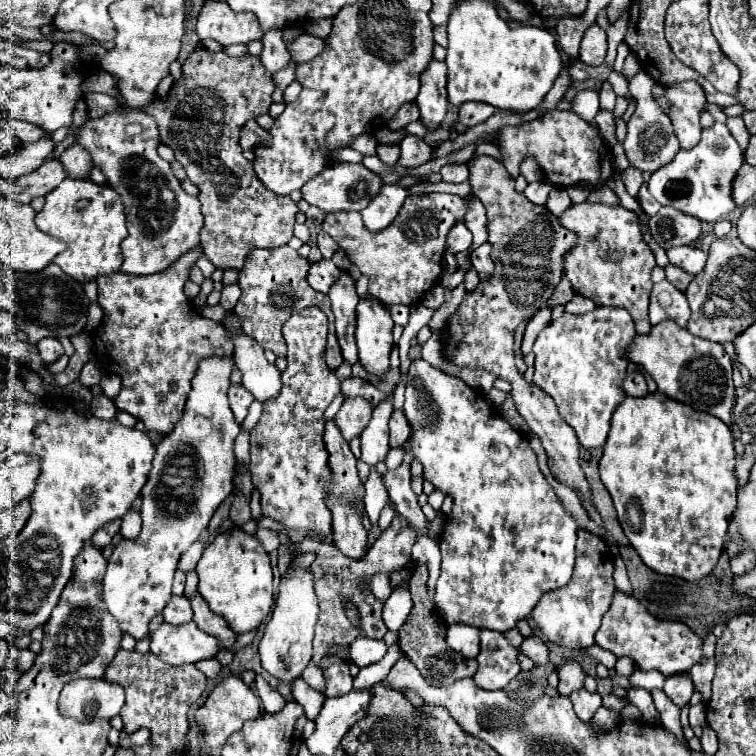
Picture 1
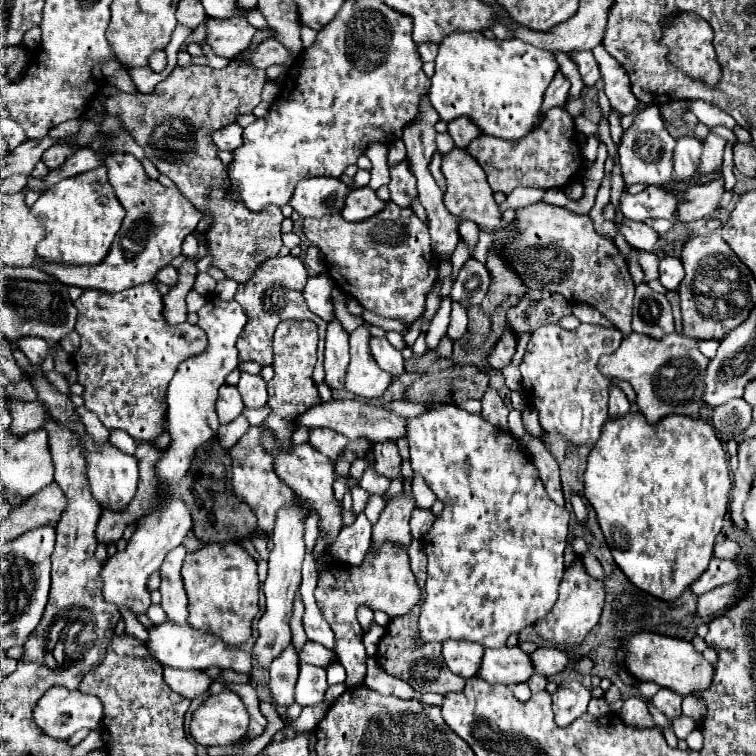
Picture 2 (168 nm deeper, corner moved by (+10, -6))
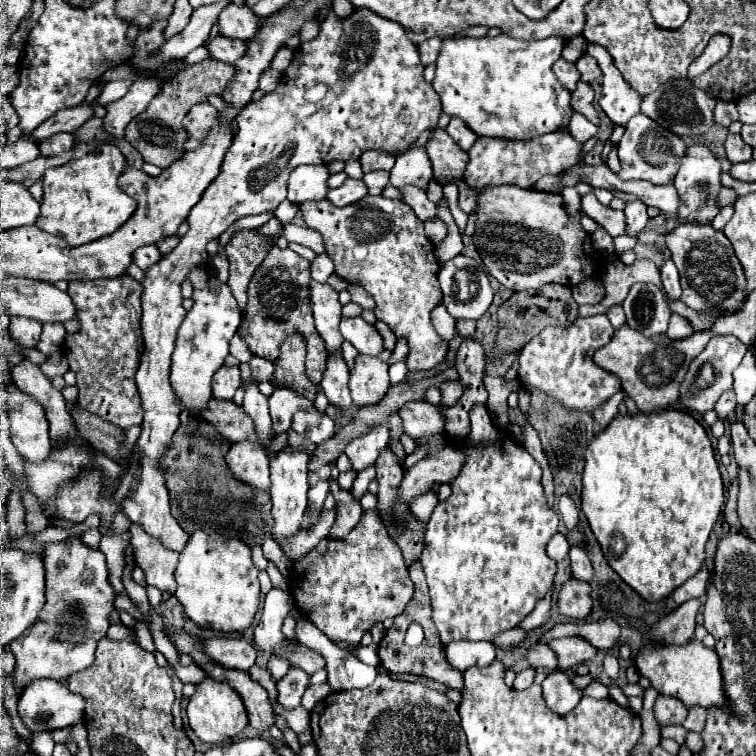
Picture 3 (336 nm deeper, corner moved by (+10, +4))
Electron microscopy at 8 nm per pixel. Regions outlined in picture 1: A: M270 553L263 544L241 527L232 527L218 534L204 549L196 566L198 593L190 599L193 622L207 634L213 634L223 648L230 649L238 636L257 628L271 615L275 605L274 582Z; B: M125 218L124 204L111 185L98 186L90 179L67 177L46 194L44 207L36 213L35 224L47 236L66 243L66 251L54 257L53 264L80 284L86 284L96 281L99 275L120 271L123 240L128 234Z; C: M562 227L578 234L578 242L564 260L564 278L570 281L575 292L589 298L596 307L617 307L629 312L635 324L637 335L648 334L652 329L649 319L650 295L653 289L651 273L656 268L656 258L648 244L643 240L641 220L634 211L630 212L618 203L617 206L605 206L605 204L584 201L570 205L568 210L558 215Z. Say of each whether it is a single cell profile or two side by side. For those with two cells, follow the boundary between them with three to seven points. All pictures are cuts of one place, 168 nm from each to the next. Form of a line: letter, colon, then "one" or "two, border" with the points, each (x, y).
A: two, border (199, 592), (207, 605), (215, 613), (218, 613), (235, 633), (239, 634)
B: one
C: one

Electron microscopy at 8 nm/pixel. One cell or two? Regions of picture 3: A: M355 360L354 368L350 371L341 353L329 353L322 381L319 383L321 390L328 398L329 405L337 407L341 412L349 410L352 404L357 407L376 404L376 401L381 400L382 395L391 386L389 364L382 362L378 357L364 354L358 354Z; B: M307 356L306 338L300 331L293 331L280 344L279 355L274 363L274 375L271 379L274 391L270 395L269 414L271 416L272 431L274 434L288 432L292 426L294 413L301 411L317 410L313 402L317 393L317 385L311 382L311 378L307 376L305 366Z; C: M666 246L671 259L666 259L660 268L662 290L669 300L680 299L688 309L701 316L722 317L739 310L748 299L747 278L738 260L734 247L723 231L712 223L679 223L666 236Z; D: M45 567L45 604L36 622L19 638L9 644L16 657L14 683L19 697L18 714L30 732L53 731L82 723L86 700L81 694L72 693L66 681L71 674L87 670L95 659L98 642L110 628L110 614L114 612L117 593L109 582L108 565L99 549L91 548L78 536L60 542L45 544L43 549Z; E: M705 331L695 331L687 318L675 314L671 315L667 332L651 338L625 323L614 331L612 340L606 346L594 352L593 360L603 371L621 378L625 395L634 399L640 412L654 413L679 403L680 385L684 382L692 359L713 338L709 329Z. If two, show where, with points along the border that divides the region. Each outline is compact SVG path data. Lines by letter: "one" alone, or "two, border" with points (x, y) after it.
A: two, border (351, 371), (348, 374), (348, 388), (353, 403)
B: two, border (274, 389), (279, 387), (287, 388), (300, 396), (308, 397), (312, 401)
C: two, border (671, 259), (679, 275), (681, 290), (679, 298)
D: two, border (65, 682), (56, 678), (37, 678), (18, 696)
E: two, border (665, 332), (669, 337), (673, 338), (683, 338), (694, 332)

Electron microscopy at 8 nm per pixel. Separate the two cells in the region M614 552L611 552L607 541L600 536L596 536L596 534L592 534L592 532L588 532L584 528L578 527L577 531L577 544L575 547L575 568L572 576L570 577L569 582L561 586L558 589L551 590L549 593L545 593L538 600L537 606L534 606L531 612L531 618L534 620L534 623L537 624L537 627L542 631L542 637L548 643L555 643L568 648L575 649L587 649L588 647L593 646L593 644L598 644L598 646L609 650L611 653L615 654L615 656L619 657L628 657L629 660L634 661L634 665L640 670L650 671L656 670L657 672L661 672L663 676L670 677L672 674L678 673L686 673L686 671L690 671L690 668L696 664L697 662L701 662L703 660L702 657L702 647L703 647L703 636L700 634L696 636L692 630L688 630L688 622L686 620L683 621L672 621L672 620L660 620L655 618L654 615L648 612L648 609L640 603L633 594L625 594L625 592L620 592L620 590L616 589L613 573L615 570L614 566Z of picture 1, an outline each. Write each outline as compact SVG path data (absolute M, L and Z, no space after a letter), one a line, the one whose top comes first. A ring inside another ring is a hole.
M578 527L575 568L569 582L542 595L531 612L531 618L542 631L546 642L556 642L571 649L587 649L595 644L596 631L600 629L604 614L609 610L617 590L613 579L614 556L604 538Z
M616 590L606 614L604 614L600 629L596 631L595 643L609 650L615 656L628 657L640 670L656 670L663 676L686 673L697 662L703 660L703 636L696 636L686 626L688 622L660 620L648 612L633 594L625 594Z

